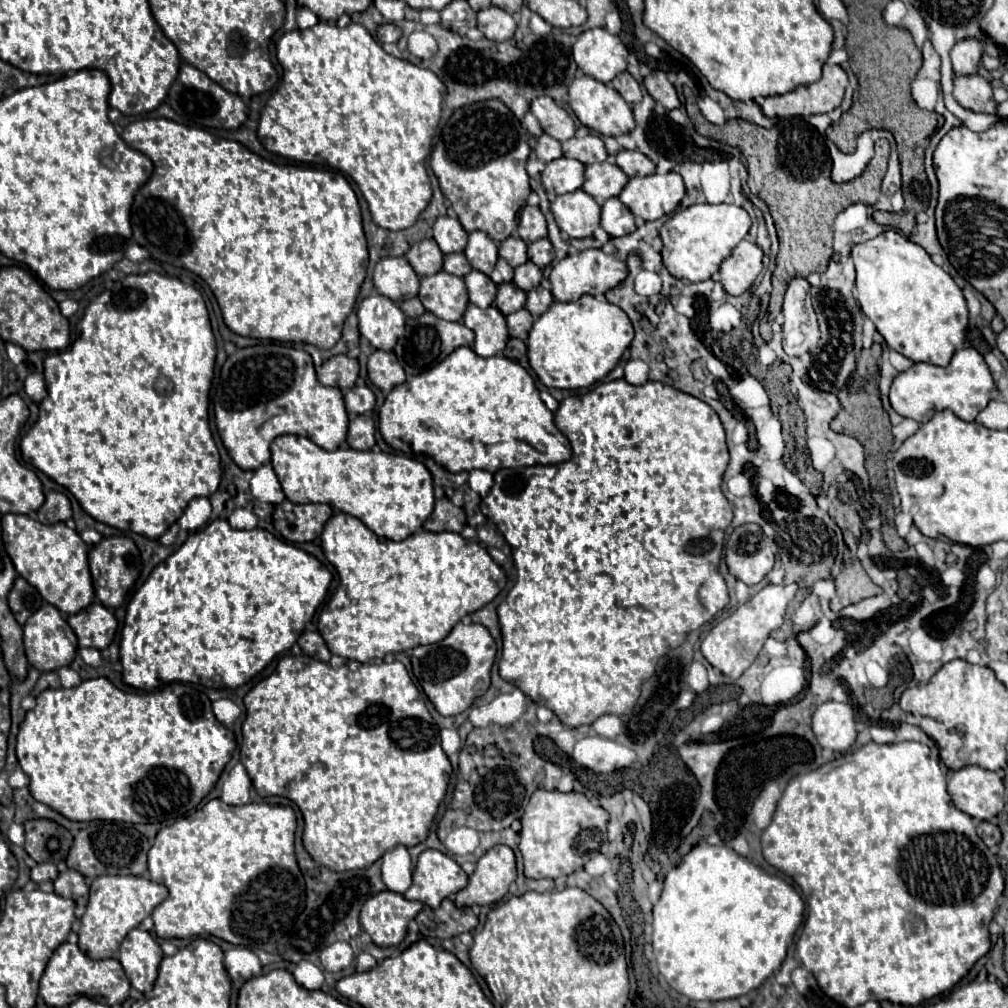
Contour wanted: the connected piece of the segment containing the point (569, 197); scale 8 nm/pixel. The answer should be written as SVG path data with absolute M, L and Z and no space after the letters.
M583 190L557 196L551 212L559 230L569 238L589 238L599 228L601 206Z

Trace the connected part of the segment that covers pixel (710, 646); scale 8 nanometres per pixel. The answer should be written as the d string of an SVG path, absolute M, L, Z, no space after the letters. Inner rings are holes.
M769 584L763 590L759 590L751 600L747 600L745 604L739 604L737 610L729 618L719 622L701 642L701 652L707 658L707 662L713 668L721 670L725 676L739 678L753 664L767 636L783 624L785 608L793 600L795 592L797 592L797 584L789 584L789 586Z

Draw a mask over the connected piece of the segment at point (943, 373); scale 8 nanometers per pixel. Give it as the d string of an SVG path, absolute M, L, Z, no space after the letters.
M963 348L953 354L949 366L945 368L921 362L897 374L897 378L891 384L889 400L897 414L905 418L913 418L917 422L925 414L939 412L939 410L951 410L957 418L965 422L973 422L975 416L989 404L993 388L995 388L995 382L983 356L975 348Z

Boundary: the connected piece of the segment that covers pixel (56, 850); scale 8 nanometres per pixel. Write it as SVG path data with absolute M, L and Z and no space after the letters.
M27 820L25 822L25 852L35 862L59 864L65 860L71 848L73 836L63 826L51 820Z

